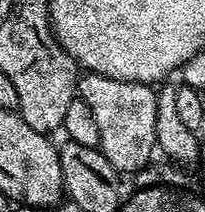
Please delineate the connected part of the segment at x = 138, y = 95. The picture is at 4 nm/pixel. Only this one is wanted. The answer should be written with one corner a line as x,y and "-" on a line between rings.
84,72
78,80
78,96
90,106
94,118
98,121
99,149
104,156
116,167
121,174
131,174
142,166
146,166
153,159
152,152
157,151
156,131
154,122
157,121
158,108
156,106
157,89
151,84
126,82
118,78
106,78
97,72

